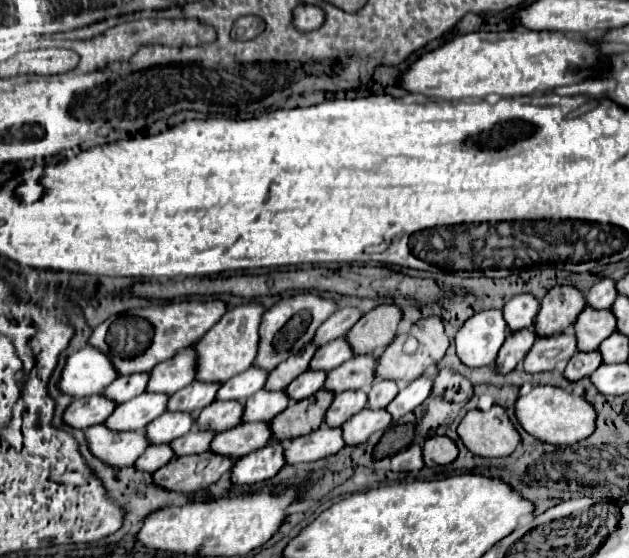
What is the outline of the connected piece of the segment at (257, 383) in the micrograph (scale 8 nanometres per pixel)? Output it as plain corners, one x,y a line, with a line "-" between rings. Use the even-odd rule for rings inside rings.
246,370
234,378
230,378
230,382
224,382
216,394
216,400
236,400
236,402
246,402
252,394
256,394
258,390
264,388
266,384
266,376
262,374
262,370

